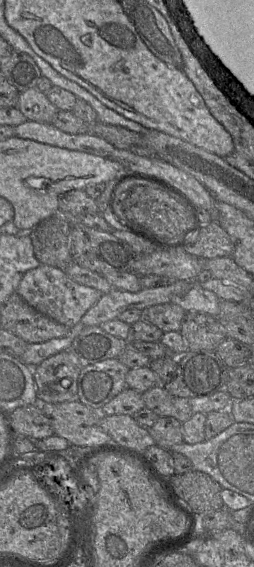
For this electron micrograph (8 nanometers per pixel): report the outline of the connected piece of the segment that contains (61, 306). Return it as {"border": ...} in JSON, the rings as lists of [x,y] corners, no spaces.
{"border":[[[44,264],[25,272],[16,292],[36,311],[69,329],[74,327],[103,295],[96,289],[73,281],[62,269]]]}

